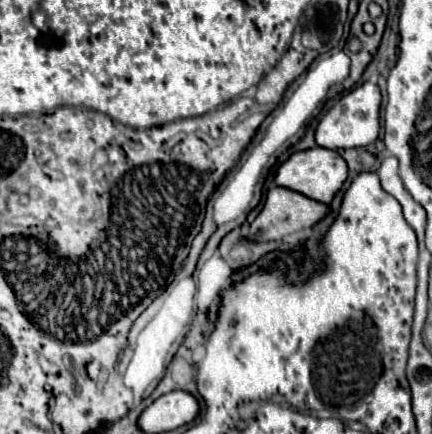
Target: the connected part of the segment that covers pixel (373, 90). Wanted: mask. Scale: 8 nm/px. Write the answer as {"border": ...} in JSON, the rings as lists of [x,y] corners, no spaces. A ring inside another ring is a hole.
{"border":[[[365,82],[353,88],[347,96],[343,96],[319,122],[315,140],[323,148],[339,150],[339,148],[359,148],[373,144],[379,136],[379,106],[381,106],[381,92],[377,84]]]}

